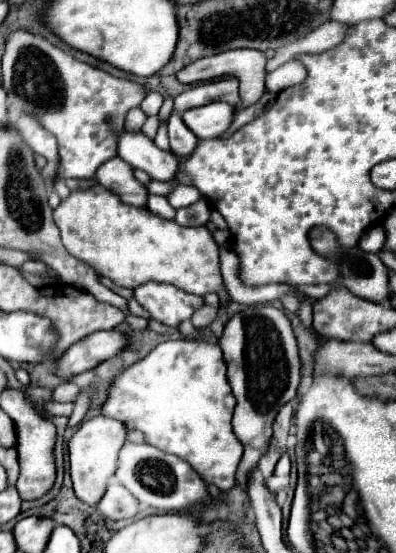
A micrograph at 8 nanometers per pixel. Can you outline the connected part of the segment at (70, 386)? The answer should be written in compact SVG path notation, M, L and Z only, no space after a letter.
M65 382L65 384L59 384L53 392L53 400L57 402L75 402L75 396L81 392L81 388L73 382Z

